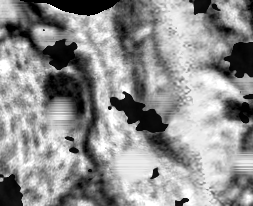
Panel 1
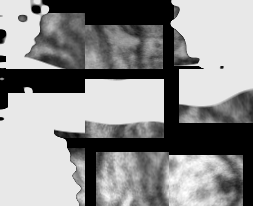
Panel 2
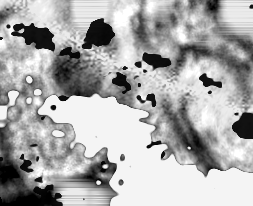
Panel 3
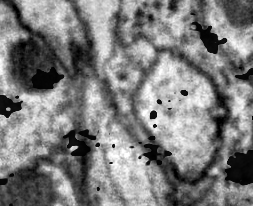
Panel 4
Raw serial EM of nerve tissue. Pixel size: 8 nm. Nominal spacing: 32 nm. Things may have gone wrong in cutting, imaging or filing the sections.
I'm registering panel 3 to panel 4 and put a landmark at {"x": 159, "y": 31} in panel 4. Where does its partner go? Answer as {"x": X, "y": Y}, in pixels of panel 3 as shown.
{"x": 181, "y": 30}

